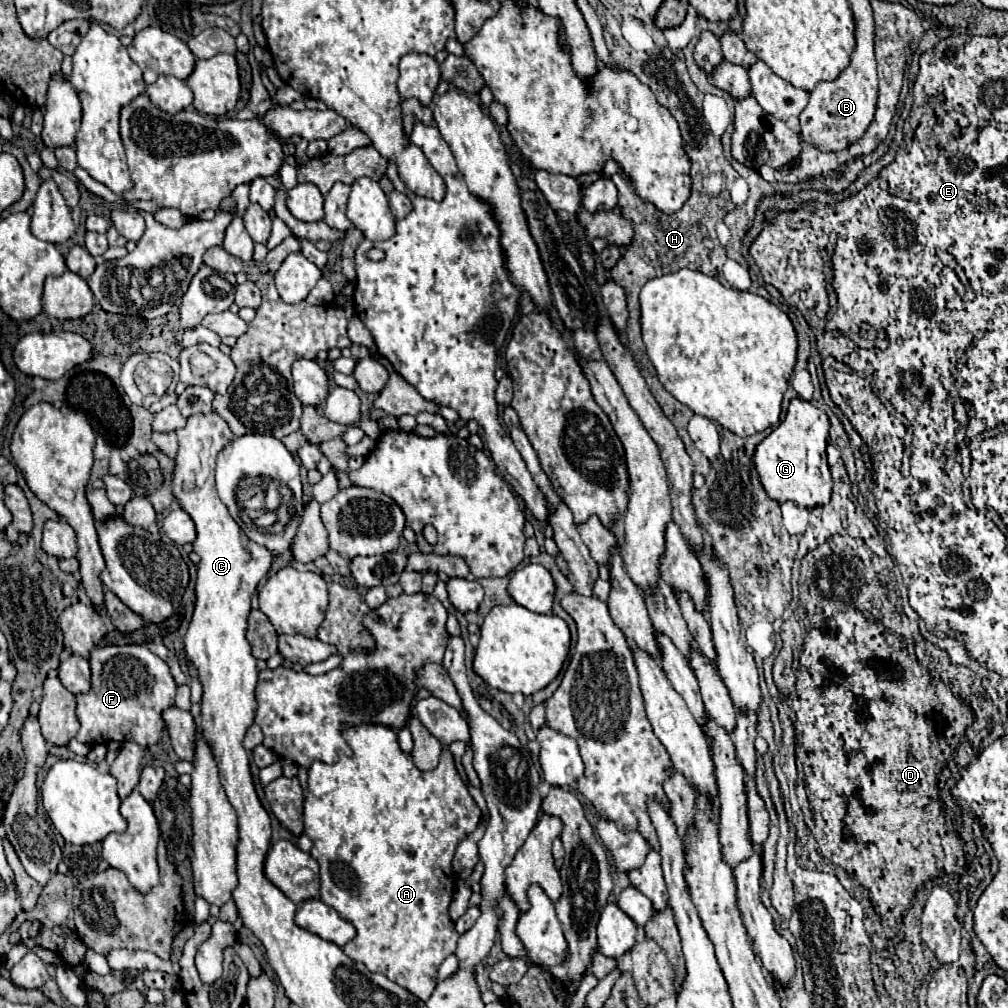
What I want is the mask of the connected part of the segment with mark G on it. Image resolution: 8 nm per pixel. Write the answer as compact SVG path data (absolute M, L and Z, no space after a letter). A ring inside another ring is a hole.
M800 397L790 401L784 421L756 447L754 453L760 483L770 499L778 503L792 501L802 507L820 507L830 501L832 475L826 463L828 427L830 421L824 411Z

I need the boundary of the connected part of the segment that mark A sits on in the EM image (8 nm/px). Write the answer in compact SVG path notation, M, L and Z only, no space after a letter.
M380 725L352 727L352 729L348 729L344 733L344 737L346 737L348 745L354 751L352 759L344 759L344 761L338 761L334 765L312 763L312 767L308 769L308 793L306 793L306 801L304 801L304 833L312 839L314 847L310 851L310 855L320 865L320 899L326 905L334 907L342 919L350 921L356 927L356 937L342 947L342 951L352 961L364 963L368 967L368 971L386 975L390 981L398 983L400 987L408 989L418 999L426 1001L432 995L434 987L436 987L436 971L438 971L440 963L450 953L454 953L456 941L460 937L460 935L456 935L454 923L452 923L452 919L448 915L448 907L450 907L450 901L452 901L452 895L454 895L454 885L456 885L456 879L458 879L456 873L454 873L454 869L452 869L452 859L454 859L456 847L468 835L472 835L476 831L476 827L480 823L480 817L482 817L482 811L478 809L476 801L468 793L468 789L466 789L466 785L464 785L458 769L456 769L454 757L452 757L452 753L448 749L442 751L440 765L434 771L420 771L420 769L414 767L412 757L400 751L400 747L398 747L398 735L390 727L380 727Z

